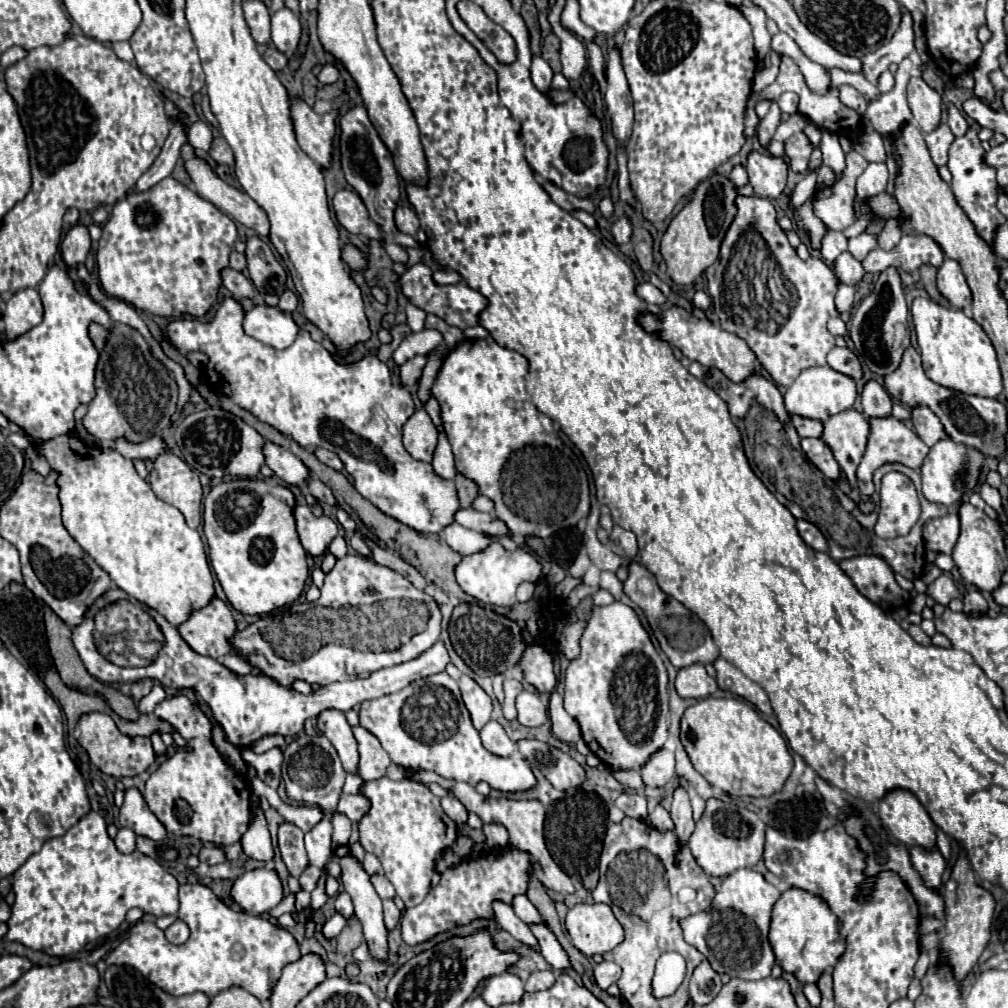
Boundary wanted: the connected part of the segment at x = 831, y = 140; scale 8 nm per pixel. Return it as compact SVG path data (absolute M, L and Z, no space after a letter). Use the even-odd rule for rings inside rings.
M822 132L820 150L822 150L822 162L828 168L832 168L834 172L842 172L846 168L844 152L842 152L840 142L838 142L838 136L834 132Z

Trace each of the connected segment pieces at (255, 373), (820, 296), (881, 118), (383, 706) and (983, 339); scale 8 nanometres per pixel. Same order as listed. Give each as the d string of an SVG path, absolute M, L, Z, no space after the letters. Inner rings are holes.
M224 298L212 322L204 324L200 320L174 320L168 324L166 336L182 354L206 352L210 356L206 374L216 392L232 398L238 406L250 410L262 422L292 436L300 446L322 446L336 452L342 458L348 474L354 478L354 488L384 514L396 518L416 532L426 534L438 534L454 522L454 514L460 508L454 480L440 478L432 464L414 460L402 446L402 426L416 410L414 400L404 386L392 384L388 366L380 362L376 354L366 354L362 360L352 364L338 362L334 354L328 352L320 342L314 342L306 330L298 332L292 346L276 350L246 336L242 330L242 318L242 306L234 298Z
M760 196L738 198L736 206L738 206L738 216L732 222L732 226L730 226L730 230L720 246L720 260L706 270L708 294L712 299L714 310L718 310L721 327L728 332L738 334L740 338L744 338L748 342L748 346L756 352L760 366L772 376L772 380L778 386L788 388L798 378L798 374L802 370L812 368L812 366L824 366L826 354L834 348L834 336L828 332L826 322L828 322L828 318L838 316L836 306L834 306L834 294L838 290L838 280L836 280L834 272L820 258L810 258L806 262L798 258L796 250L788 244L786 234L780 230L778 222L776 222L776 212L774 212L774 206L770 204L770 200L760 198ZM748 224L752 224L752 228L756 228L756 232L760 232L760 236L764 236L772 256L776 258L776 262L782 268L782 274L792 282L792 286L798 292L798 300L796 300L796 306L794 306L790 318L774 334L770 334L766 330L750 328L744 324L744 320L740 316L726 316L724 308L722 308L722 278L724 278L733 247Z
M906 58L898 64L894 90L882 94L876 102L870 102L864 112L864 118L868 118L876 132L880 132L886 140L896 140L896 136L900 136L900 128L912 120L912 112L906 102L906 84L910 80L910 72L912 60Z
M446 672L414 680L400 692L366 700L362 702L358 716L360 726L380 740L390 760L412 772L432 770L444 778L468 782L470 786L484 780L500 792L520 792L536 784L528 762L518 750L512 756L502 758L482 746L478 730L472 726L468 710L464 708L458 682Z
M916 298L910 312L918 336L922 366L930 380L962 394L996 398L1002 392L996 350L984 328L974 318L968 318L962 310L944 308L930 298Z

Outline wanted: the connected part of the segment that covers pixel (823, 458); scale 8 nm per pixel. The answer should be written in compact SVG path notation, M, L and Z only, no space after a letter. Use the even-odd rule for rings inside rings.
M804 438L802 440L802 450L810 458L810 462L818 470L824 472L824 476L828 476L830 480L840 478L840 466L836 464L836 460L832 456L832 450L824 444L824 440L820 440L820 438Z

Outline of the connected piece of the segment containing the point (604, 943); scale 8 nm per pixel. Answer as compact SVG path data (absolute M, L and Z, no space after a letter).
M576 904L566 916L566 930L572 944L588 958L616 948L624 930L608 904Z

